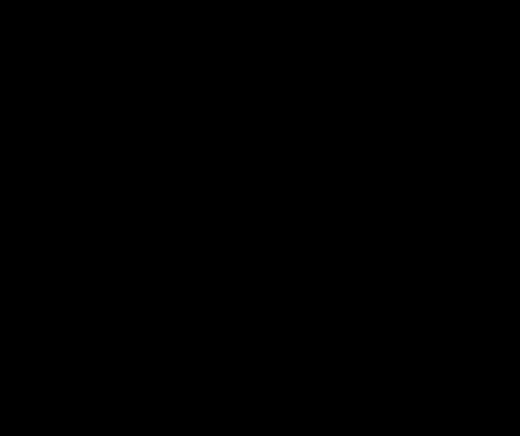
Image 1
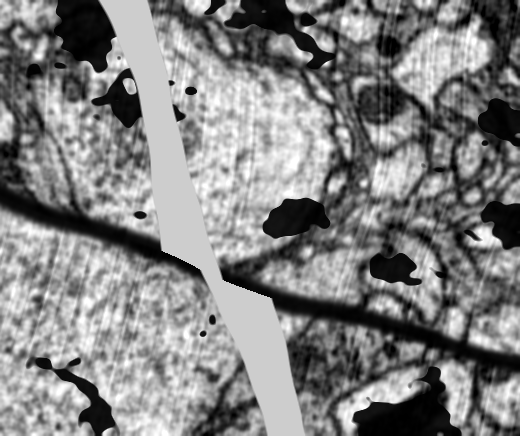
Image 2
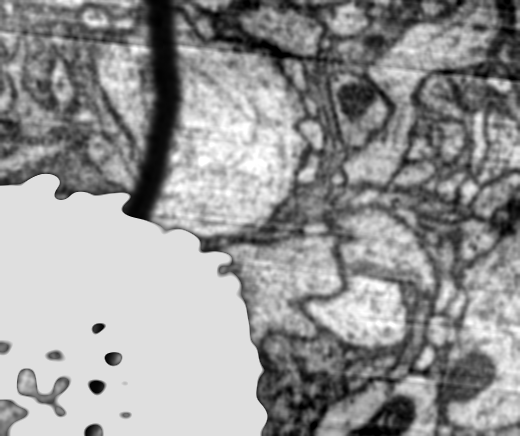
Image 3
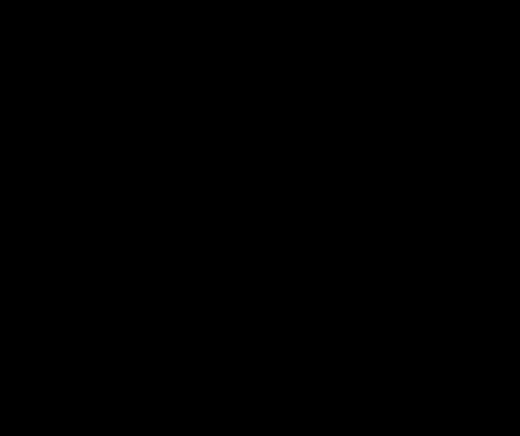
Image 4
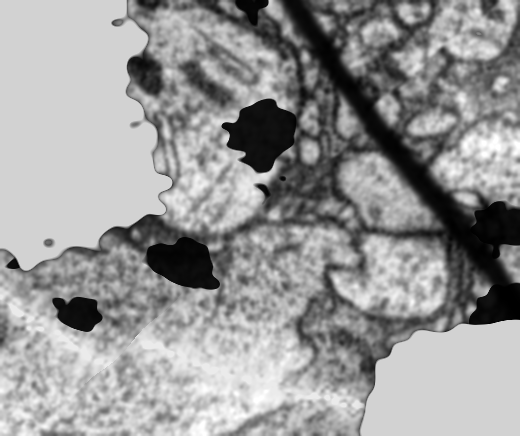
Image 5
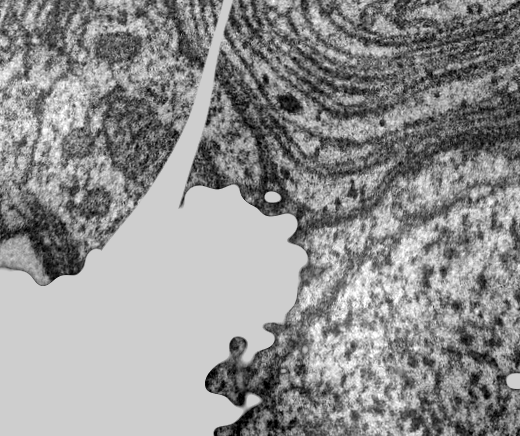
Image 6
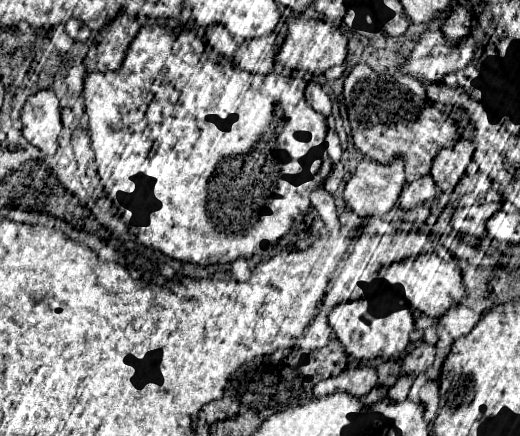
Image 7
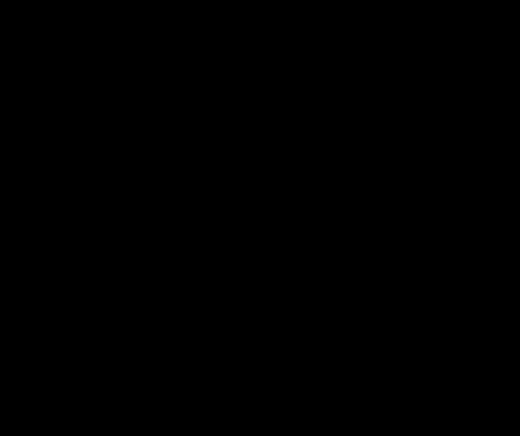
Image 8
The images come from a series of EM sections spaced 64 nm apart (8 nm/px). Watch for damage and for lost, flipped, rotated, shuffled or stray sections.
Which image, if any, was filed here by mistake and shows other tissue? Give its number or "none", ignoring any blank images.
6

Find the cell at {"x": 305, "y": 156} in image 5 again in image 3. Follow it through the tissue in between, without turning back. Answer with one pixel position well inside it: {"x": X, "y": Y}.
{"x": 307, "y": 173}

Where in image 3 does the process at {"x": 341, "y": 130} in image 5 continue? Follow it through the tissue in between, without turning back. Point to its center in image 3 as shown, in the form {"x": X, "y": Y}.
{"x": 361, "y": 109}

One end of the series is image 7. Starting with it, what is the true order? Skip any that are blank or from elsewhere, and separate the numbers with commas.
7, 2, 3, 5

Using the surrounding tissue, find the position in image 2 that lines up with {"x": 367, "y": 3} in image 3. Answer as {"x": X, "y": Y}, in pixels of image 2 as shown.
{"x": 380, "y": 8}

